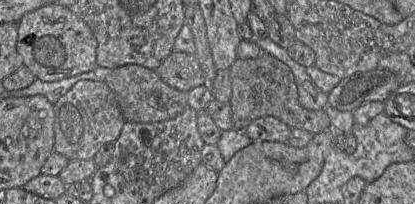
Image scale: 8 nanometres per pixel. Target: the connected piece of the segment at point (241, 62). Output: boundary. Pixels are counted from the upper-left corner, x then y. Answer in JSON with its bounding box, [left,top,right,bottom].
[230,53,330,134]

